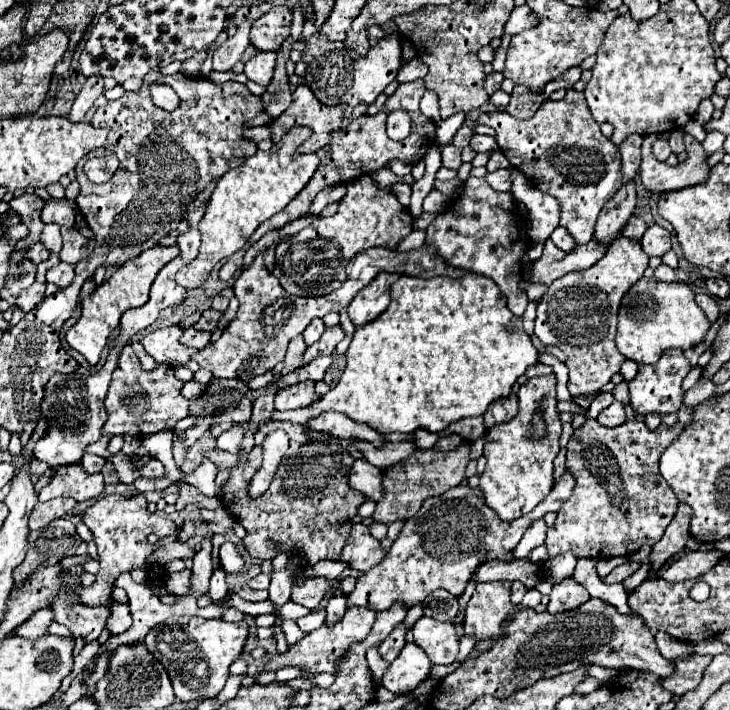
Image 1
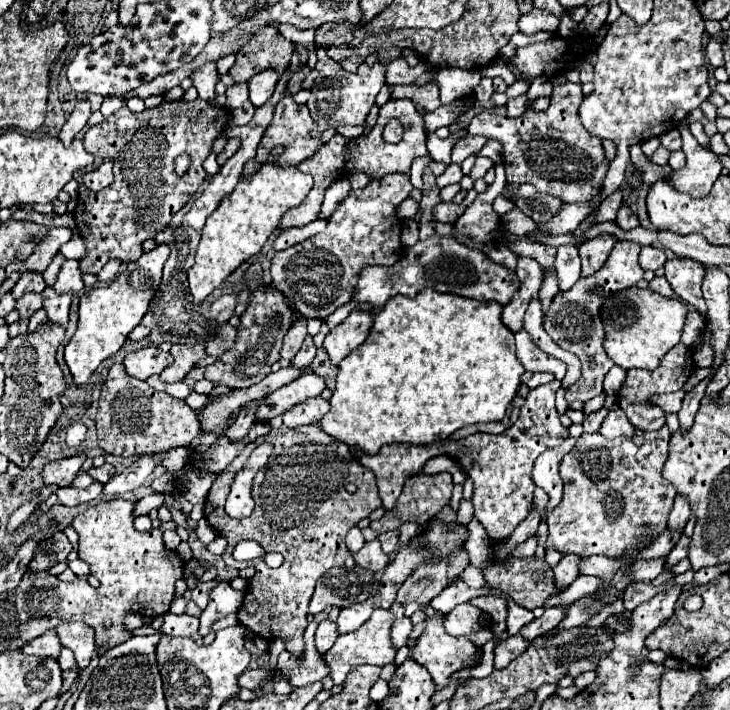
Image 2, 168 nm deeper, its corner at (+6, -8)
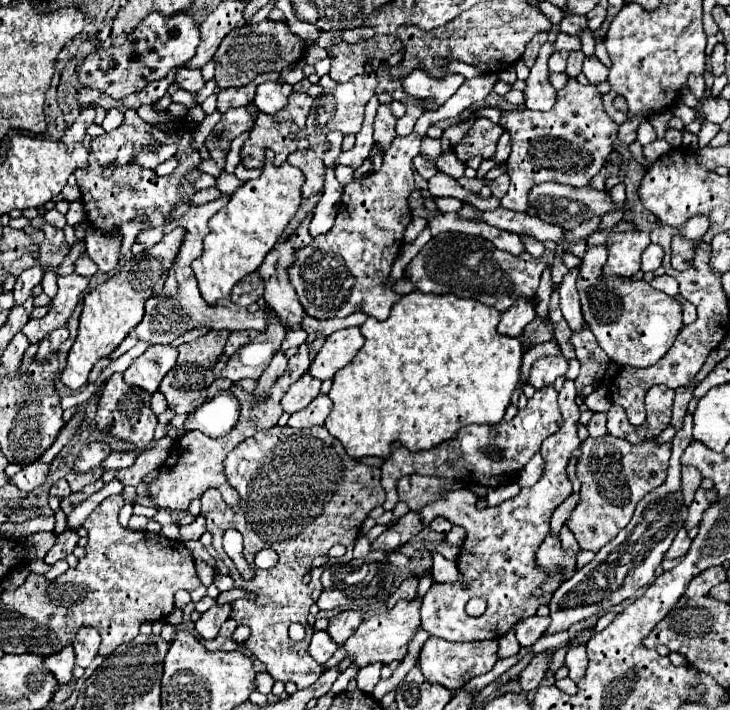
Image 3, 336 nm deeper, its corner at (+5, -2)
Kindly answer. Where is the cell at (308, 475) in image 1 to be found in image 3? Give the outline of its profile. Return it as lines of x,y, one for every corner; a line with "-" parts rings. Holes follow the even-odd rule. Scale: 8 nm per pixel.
274,425
270,431
260,431
240,445
230,451
230,455
224,459
224,471
234,489
240,493
240,505
238,507
228,507
222,499
220,493
204,493
202,499
202,515
206,517
208,531
214,535
214,549
230,569
230,575
234,577
234,587
242,587
248,593
256,593
256,599
238,599
232,603
232,619
236,619
238,625
248,625
252,629
252,637
244,643
254,657
258,657
264,665
266,671
276,679
276,681
292,681
298,685
298,689
310,687
318,677
322,675
324,667
320,667
308,653
310,639
314,629
308,625
308,609
316,603
318,595
322,593
322,583
320,575
324,567
312,567
312,561
316,557
328,555
330,547
340,543
346,547
346,555
342,559
330,559
328,565
334,565
338,561
350,561
352,559
352,547
356,543
356,537
360,533
362,523
366,521
368,513
384,503
384,491
380,485
380,469
378,467
368,467
356,459
350,459
346,449
338,439
334,439
322,425
310,427
310,429
290,429
-
226,529
238,529
244,537
244,559
250,563
254,569
254,579
246,581
242,575
236,571
234,561
224,553
222,549
222,535
-
260,549
274,549
278,553
278,565
272,569
258,569
254,567
254,555
-
306,571
312,571
312,587
302,583
302,575
-
290,623
300,623
306,629
306,637
302,643
292,643
288,639
288,627

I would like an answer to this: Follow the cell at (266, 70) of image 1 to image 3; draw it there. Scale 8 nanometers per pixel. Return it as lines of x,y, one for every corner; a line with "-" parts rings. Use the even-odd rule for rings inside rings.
278,79
278,81
264,81
264,83
260,83
256,87
254,105
262,113
276,113
288,103
288,95
290,93
292,93
292,85
288,85
282,79

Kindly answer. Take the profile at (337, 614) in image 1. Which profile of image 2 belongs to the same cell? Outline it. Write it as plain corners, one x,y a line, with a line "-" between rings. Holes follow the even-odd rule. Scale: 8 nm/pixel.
329,619
321,621
319,627
317,627
317,633
315,633
315,647
317,647
317,651
321,655
325,655
333,647
337,635
339,635
337,633
337,625
333,621
329,621

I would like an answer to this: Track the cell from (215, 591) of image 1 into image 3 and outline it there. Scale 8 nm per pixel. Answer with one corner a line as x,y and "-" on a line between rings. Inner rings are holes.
216,603
212,609
202,613
200,619
194,623
198,635
204,639
214,639
218,635
220,625
230,617
230,611
232,611
232,607
228,603
224,603
224,605

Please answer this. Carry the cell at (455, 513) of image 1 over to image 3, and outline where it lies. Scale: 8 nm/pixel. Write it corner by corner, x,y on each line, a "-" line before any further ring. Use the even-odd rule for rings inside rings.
346,609
346,611
336,613
330,619
330,625
328,625
326,631
330,633
330,637
338,645
342,645
356,631
356,627
362,623
362,619
364,619
364,611
360,611
360,609

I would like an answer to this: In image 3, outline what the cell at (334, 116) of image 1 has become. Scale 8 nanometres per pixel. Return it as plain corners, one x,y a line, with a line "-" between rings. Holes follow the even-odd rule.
292,93
288,97
288,105
284,109
280,109
278,113
274,113
274,115
260,113
256,123
254,123
254,127
252,127
252,131
250,131
248,141
242,147
242,163
246,167
262,167
266,149
272,149
276,153
276,165
284,163
286,157
292,151
302,147
302,141
296,141
296,133
300,133
306,127
306,117
308,117
310,107
312,107
312,97
310,95
306,95
306,93

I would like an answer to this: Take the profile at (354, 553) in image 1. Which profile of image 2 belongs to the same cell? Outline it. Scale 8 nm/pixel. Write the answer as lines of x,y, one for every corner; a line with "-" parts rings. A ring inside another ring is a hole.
373,539
373,541
367,541
365,547
361,551
357,551
355,555
355,561
359,567
365,567
365,569
371,569
375,573
383,571
387,565
389,565
389,557
381,551
381,545
379,545
379,539

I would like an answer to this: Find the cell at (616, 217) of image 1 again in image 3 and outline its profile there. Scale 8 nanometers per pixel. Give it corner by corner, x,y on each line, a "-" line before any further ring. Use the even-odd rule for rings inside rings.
606,245
590,247
582,257
576,287
584,311
584,321
590,325
604,353
616,365
650,367
666,355
678,331
682,329
682,305
674,297
650,287
646,281
602,275
607,258

